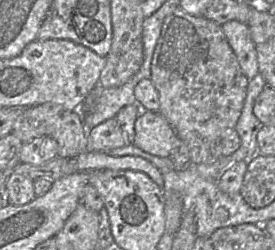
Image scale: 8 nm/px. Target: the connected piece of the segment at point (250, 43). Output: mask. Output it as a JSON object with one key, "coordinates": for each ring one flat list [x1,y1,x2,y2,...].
{"coordinates":[[231,20,221,25,243,74,251,80,259,73,256,45,246,23]]}

